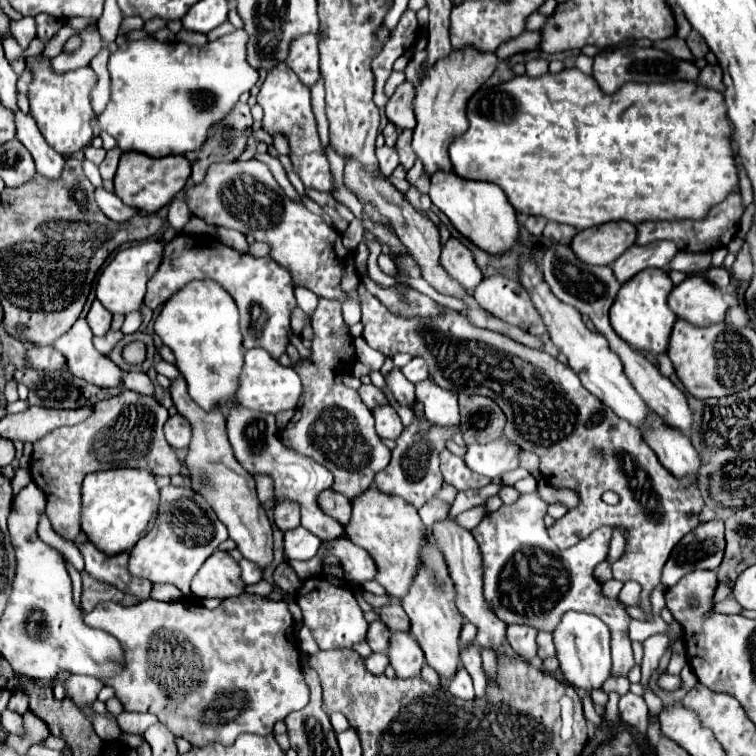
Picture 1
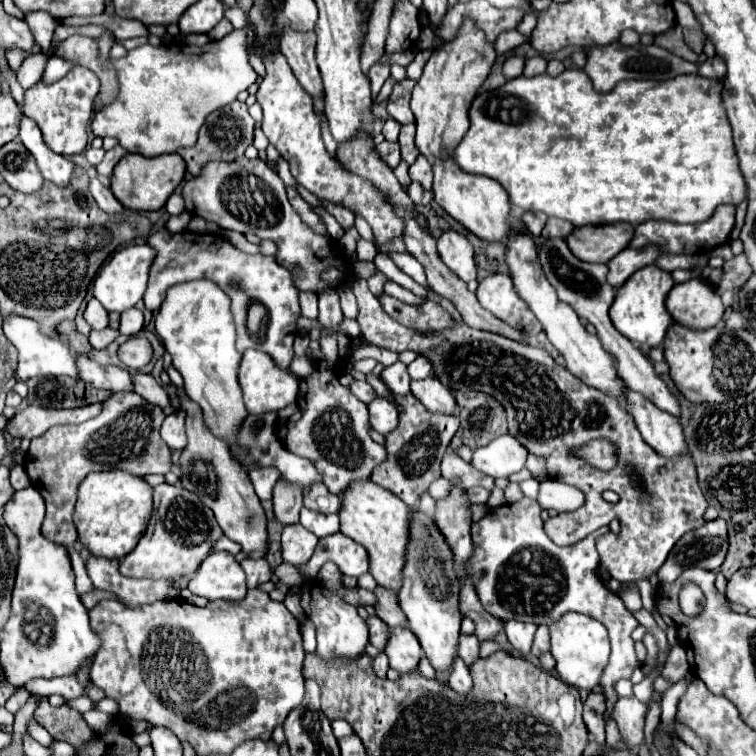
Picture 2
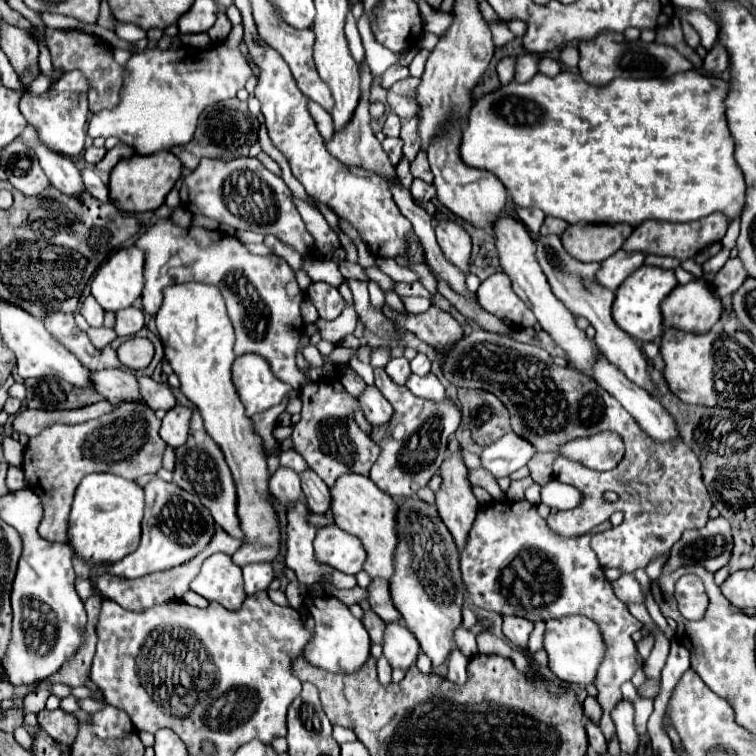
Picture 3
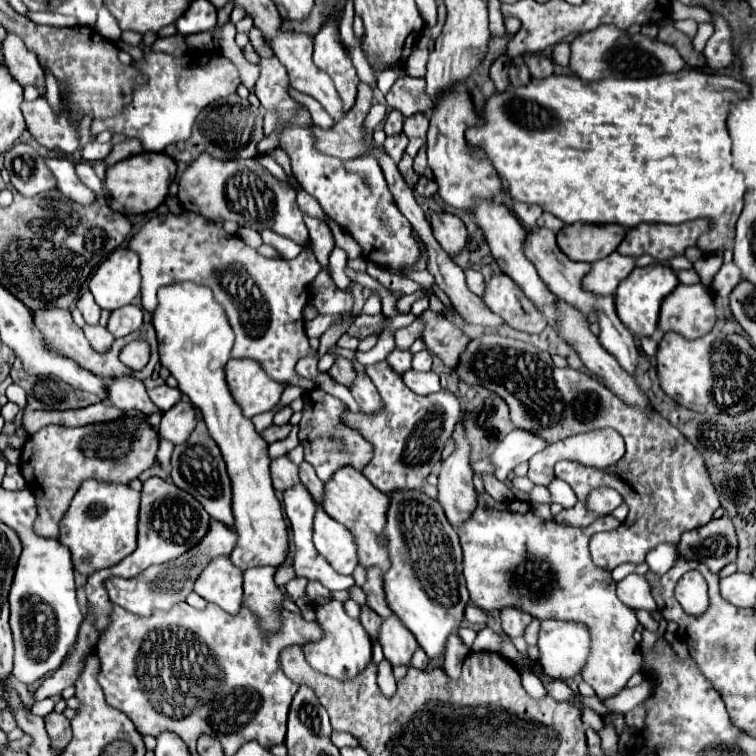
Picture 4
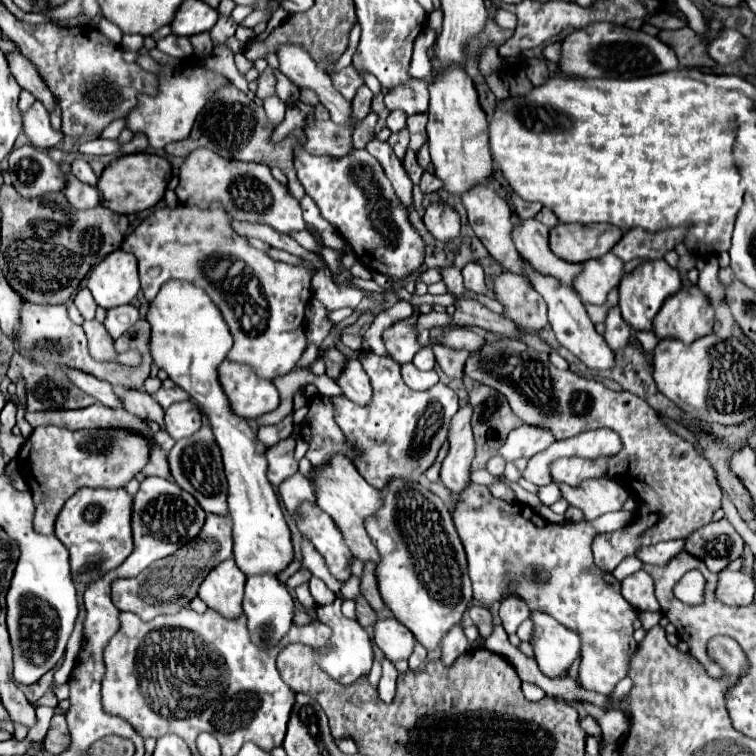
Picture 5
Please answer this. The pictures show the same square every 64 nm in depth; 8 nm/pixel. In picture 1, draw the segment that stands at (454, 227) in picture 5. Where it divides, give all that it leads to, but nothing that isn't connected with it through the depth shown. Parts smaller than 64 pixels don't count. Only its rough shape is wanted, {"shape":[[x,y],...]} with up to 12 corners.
{"shape":[[460,240],[442,244],[440,264],[466,290],[482,280],[474,254]]}

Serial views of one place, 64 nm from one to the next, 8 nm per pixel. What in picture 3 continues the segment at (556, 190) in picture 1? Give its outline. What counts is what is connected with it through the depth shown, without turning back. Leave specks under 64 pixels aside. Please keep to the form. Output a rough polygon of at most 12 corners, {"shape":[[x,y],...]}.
{"shape":[[536,74],[460,154],[568,224],[742,216],[728,82]]}

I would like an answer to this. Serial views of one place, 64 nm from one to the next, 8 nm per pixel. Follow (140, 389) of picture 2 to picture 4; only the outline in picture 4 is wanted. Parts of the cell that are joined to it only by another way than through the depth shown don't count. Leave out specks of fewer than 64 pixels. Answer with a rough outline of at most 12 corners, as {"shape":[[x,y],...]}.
{"shape":[[166,384],[148,390],[162,412],[180,402],[182,392]]}

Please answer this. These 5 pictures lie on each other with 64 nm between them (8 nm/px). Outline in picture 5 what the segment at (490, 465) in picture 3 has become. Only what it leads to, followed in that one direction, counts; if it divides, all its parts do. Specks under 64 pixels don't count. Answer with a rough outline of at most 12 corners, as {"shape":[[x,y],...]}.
{"shape":[[524,424],[500,448],[506,462],[532,458],[556,438]]}

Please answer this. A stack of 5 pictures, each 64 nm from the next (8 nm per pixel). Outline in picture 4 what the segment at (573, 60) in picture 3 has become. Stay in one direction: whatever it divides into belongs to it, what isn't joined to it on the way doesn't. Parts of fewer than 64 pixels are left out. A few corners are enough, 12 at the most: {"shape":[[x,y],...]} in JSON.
{"shape":[[568,42],[552,48],[552,60],[568,66]]}

